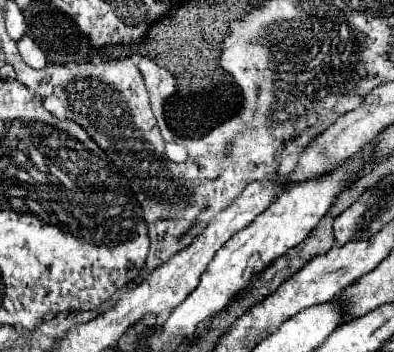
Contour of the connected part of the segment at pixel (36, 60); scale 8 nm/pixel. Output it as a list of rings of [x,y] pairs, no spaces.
[[[24,35],[18,41],[18,51],[20,51],[20,57],[26,65],[30,65],[34,69],[42,69],[46,65],[46,55],[40,51],[40,47],[28,35]]]

